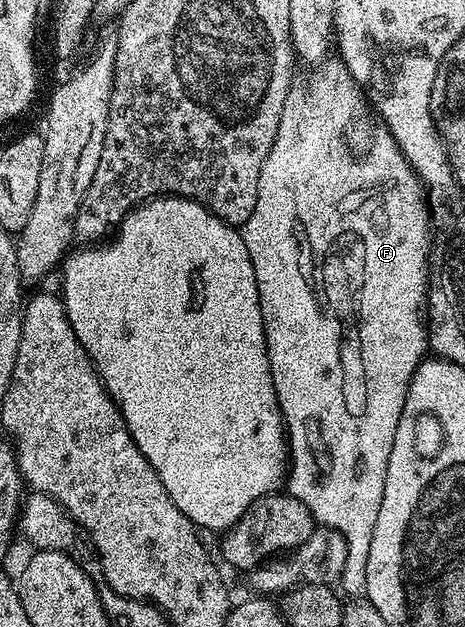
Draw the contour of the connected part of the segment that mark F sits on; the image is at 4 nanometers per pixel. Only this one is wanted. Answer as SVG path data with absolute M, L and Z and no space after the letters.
M340 59L329 60L322 60L314 68L318 69L302 85L294 83L289 87L275 143L271 143L271 151L259 171L255 211L251 211L251 219L247 219L243 226L243 236L247 255L251 255L251 267L255 267L255 283L263 315L271 379L275 383L281 420L285 423L287 492L290 497L299 499L299 503L303 503L307 511L311 511L318 526L334 529L343 535L347 543L347 563L343 567L339 585L342 590L345 588L349 593L361 595L367 587L367 555L371 555L371 535L375 535L375 519L379 519L379 503L383 503L383 483L387 483L391 447L395 447L395 427L399 427L411 379L417 366L426 360L429 349L427 294L431 214L427 204L427 190L421 178L413 172L389 129L381 124L377 114L373 112L361 86L355 83Z

